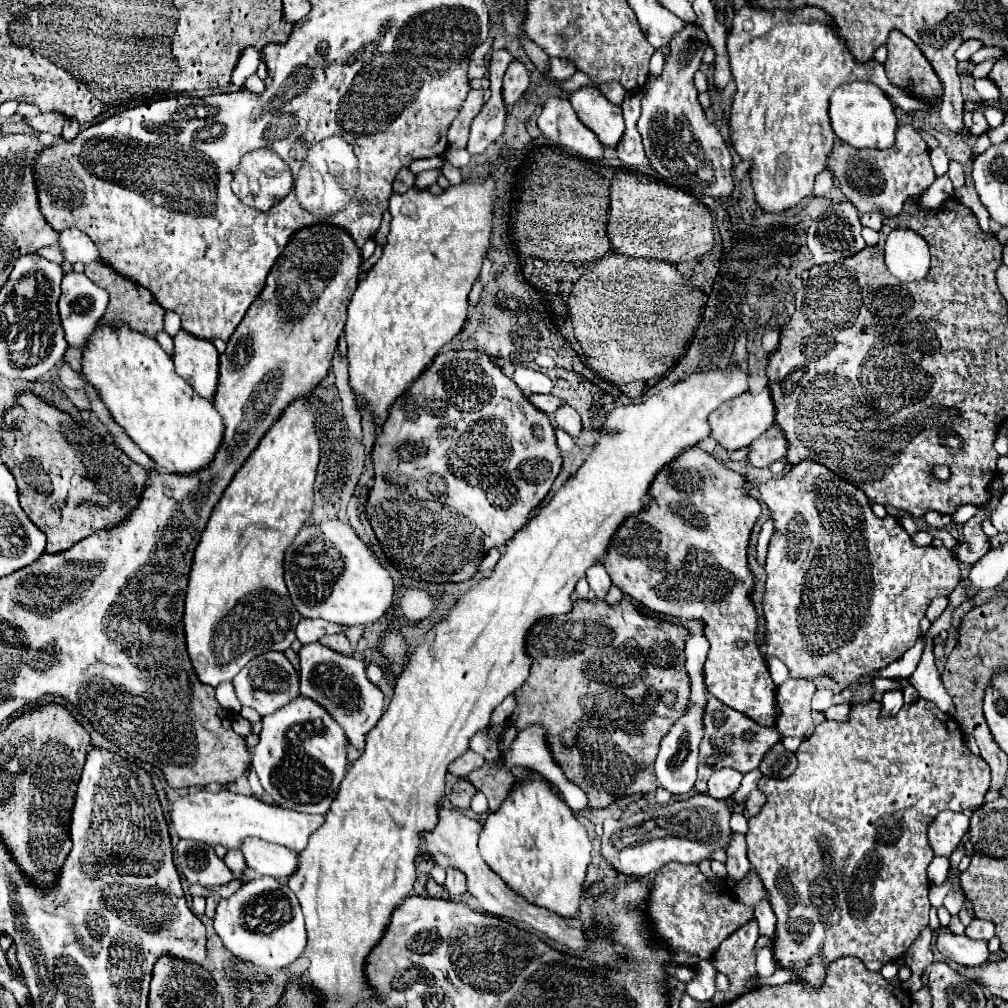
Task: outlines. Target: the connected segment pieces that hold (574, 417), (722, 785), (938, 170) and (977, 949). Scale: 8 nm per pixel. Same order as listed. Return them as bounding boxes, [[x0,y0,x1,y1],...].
[[554,405,582,437],[708,767,742,799],[930,147,948,175],[936,925,990,967]]

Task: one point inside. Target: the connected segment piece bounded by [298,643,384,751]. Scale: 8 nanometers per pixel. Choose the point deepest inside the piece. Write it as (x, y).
(338, 683)

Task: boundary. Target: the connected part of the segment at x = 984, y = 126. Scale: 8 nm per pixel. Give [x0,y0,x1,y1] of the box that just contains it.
[970,111,988,137]

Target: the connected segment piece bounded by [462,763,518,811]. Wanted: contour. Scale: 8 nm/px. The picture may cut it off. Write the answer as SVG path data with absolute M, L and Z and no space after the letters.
M484 763L480 769L474 769L472 773L462 777L486 795L490 811L498 809L498 805L508 797L508 793L518 781L518 777L514 777L508 769L500 767L498 763Z

